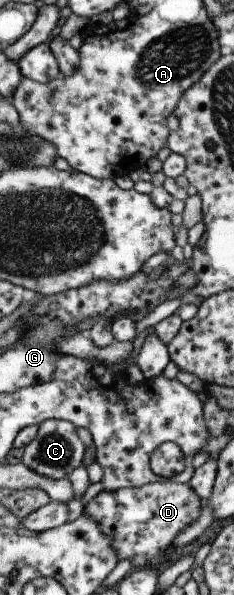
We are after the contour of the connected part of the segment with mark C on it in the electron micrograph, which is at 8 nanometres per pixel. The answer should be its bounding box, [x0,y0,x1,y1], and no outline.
[20,419,85,480]

